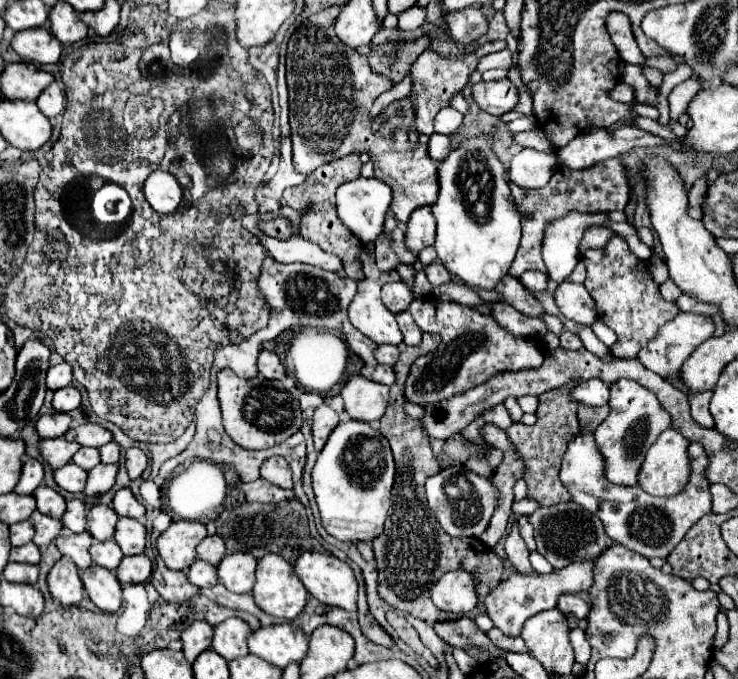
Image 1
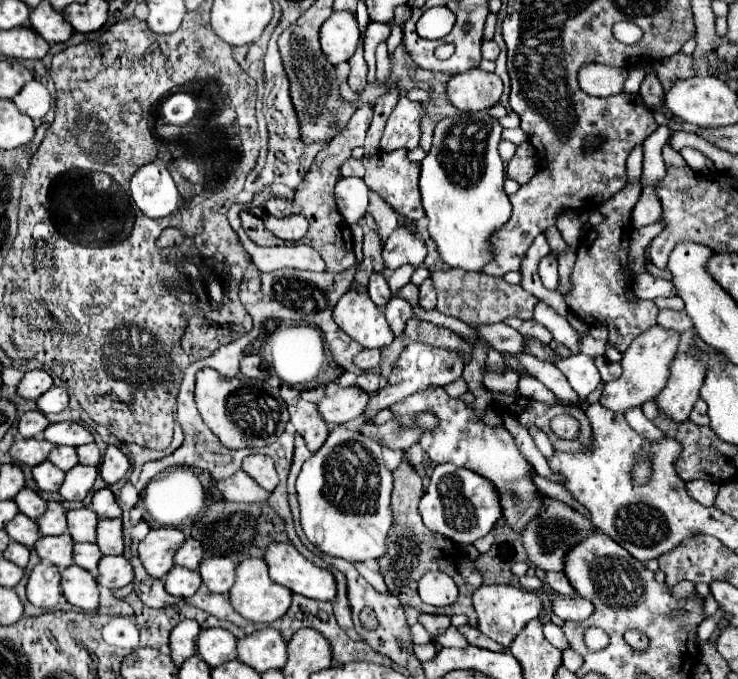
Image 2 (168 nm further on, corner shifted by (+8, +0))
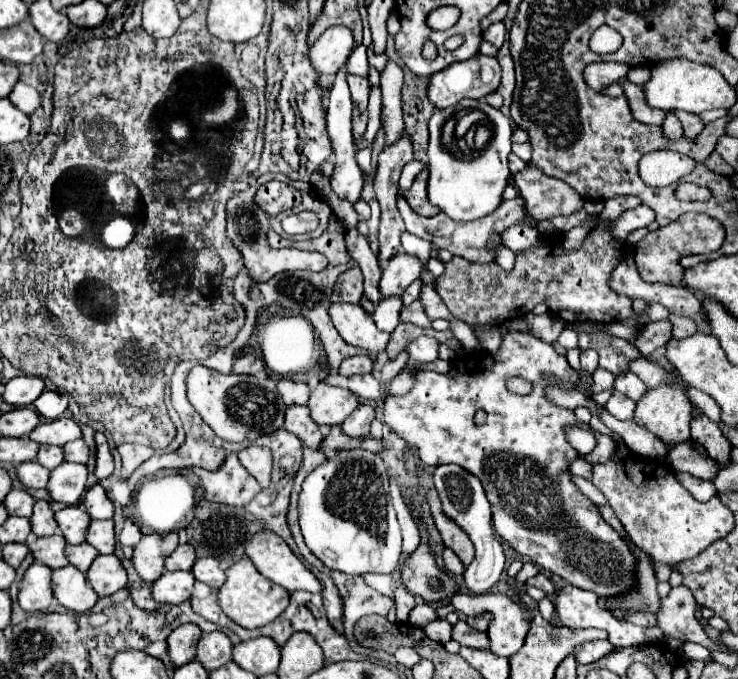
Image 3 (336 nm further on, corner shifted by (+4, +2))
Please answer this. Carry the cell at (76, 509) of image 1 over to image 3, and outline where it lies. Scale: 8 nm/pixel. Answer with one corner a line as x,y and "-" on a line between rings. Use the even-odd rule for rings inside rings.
46,500
36,502
30,524
32,524
32,532
36,536
52,536
58,532
58,526
54,520
54,510
50,508
50,504

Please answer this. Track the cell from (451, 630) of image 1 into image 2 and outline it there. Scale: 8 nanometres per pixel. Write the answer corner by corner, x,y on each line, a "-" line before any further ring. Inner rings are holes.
420,614
418,622
428,630
430,636
438,636
450,626
450,618
448,616
436,616
436,614

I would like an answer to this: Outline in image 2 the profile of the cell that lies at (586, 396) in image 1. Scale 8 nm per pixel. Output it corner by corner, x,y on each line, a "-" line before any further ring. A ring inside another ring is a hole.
578,354
576,358
554,358
553,364
562,370
562,374
566,376
566,380
570,382
570,386
578,392
580,400
586,400
588,394
600,384
600,374
596,370
594,358

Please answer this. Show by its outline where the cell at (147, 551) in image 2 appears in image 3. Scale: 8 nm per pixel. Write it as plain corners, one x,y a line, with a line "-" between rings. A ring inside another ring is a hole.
176,532
142,536
142,540
134,546
134,558
132,558
138,574
146,582
158,580
164,574
164,562
168,554
172,554
176,546
178,546

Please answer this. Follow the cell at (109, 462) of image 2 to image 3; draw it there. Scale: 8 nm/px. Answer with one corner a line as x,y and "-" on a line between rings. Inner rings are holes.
96,432
96,444
98,444
98,454
96,454
96,478
104,480
110,478
114,472
114,458
108,446
108,440
102,432

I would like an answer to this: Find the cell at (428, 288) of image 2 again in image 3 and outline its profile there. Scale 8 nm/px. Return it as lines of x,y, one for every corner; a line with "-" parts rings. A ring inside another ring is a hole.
416,300
416,302
412,302
410,306
402,308
402,320
404,320
404,322
412,322
412,324
422,326
422,328
428,328
428,326
432,324
432,320
426,316
424,306
422,306
420,300

